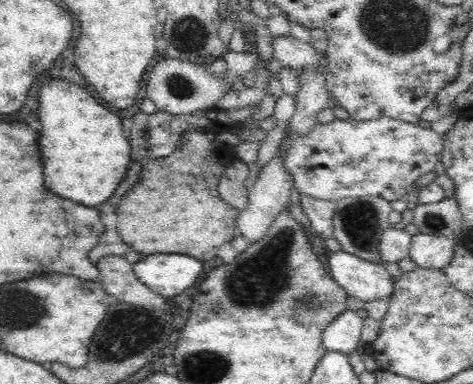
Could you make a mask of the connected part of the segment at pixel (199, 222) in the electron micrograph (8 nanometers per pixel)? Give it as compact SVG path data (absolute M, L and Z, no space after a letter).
M191 129L182 132L174 151L169 154L169 156L147 159L149 162L147 162L147 164L143 164L143 170L141 170L139 180L137 180L137 182L135 182L135 186L133 186L133 188L123 196L123 202L119 204L119 208L117 208L117 212L115 212L118 219L117 233L119 233L123 242L129 245L129 249L131 251L133 250L136 253L140 253L142 256L153 255L161 252L179 252L179 254L189 254L192 258L199 258L199 260L211 260L213 256L217 256L217 252L219 252L221 244L225 244L225 242L229 242L231 239L236 240L238 234L236 223L240 212L227 204L227 202L223 202L223 200L219 198L218 192L219 179L221 178L227 164L231 164L235 158L237 158L237 156L235 155L234 147L217 140L217 133L213 132L213 130L196 131Z

